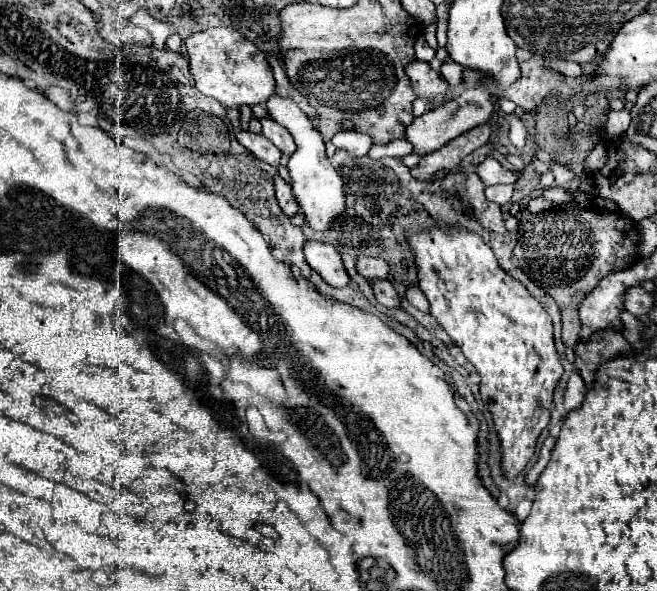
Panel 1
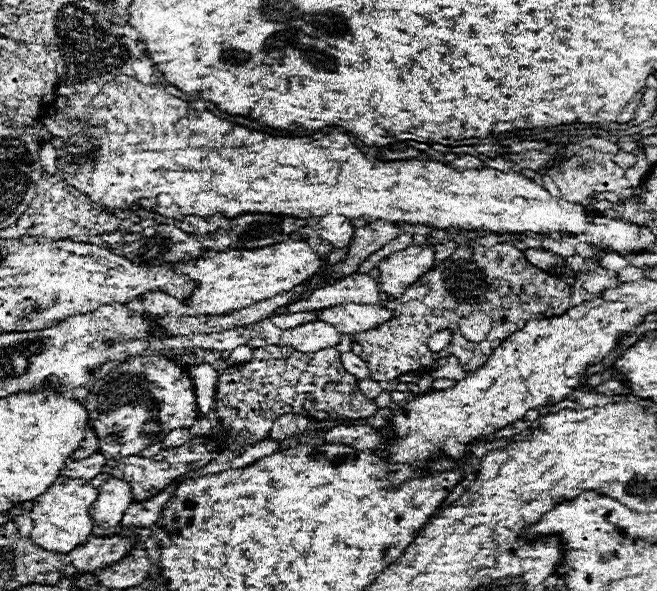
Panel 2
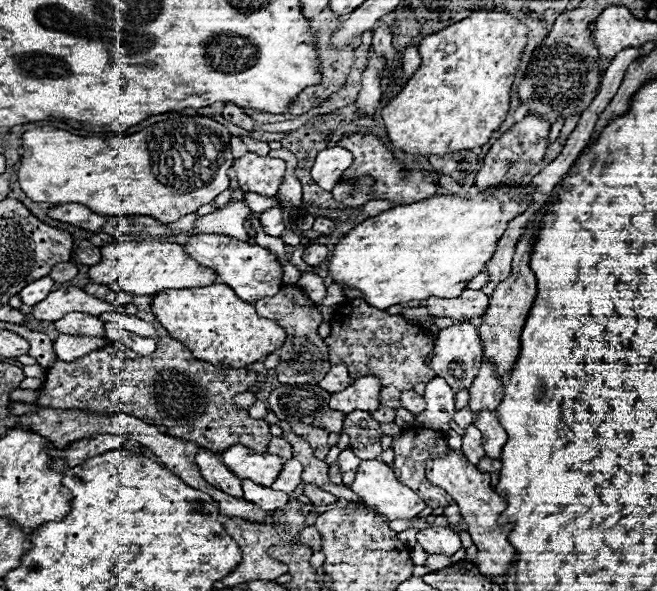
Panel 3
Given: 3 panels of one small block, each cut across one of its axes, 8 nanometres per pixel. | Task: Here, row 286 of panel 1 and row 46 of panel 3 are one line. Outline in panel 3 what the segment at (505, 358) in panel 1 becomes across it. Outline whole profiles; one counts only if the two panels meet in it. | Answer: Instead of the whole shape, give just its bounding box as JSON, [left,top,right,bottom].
[380,10,528,156]

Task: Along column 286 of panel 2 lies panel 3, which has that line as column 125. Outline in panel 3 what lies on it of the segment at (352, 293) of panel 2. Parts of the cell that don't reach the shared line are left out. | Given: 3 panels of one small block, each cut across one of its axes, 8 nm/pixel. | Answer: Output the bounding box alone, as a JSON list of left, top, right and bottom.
[32,286,126,322]

